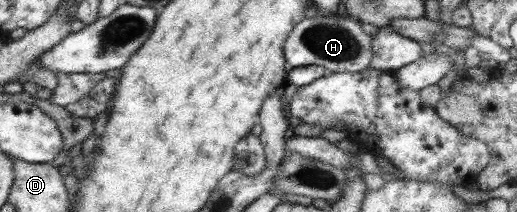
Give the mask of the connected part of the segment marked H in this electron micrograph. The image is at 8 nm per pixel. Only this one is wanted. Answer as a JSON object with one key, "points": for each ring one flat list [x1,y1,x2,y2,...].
{"points":[[341,17,304,18,296,24,284,42,283,54,286,56,288,69,300,66,319,66,326,72,360,72,370,64,372,50,370,50,371,36,365,34,356,20]]}

